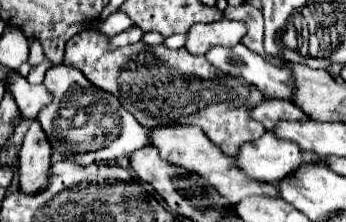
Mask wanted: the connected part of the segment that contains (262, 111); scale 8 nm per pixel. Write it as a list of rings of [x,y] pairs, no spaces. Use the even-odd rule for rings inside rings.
[[[277,98],[267,100],[257,108],[253,108],[251,116],[259,120],[265,128],[273,128],[277,120],[309,120],[309,116],[305,116],[305,112],[301,112],[293,102],[277,100]]]

